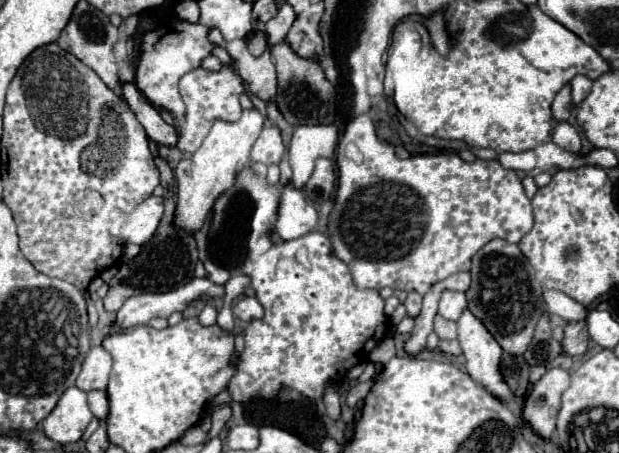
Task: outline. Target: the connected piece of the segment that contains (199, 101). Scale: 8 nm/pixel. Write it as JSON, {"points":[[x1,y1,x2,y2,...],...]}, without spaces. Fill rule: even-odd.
{"points":[[231,60,229,64,221,64,221,70,217,72,209,72,203,68,187,72,179,80,179,92,187,106,183,126,181,126,181,136,177,142,177,148,181,152,195,152,201,146,203,138,209,134,215,120,235,122,235,118,239,118,239,114,243,112,239,104,239,96,243,94,243,78,239,76,235,60]]}

